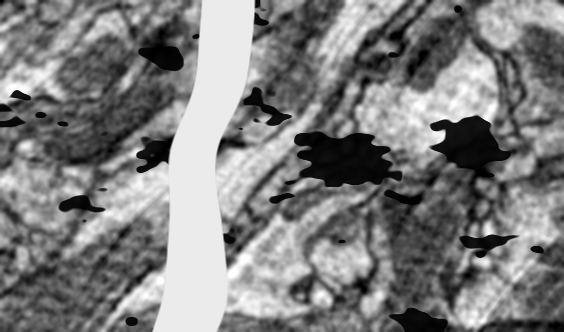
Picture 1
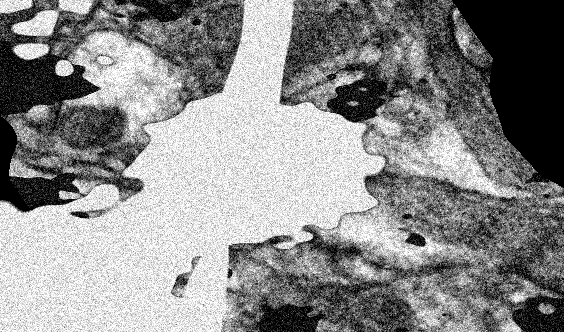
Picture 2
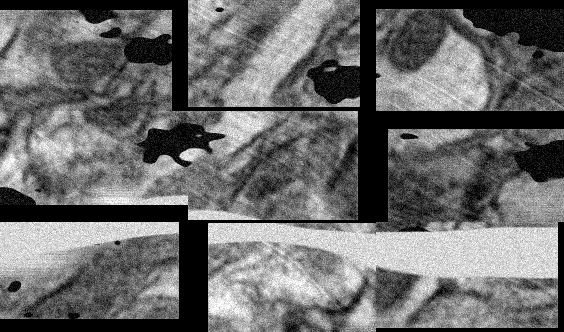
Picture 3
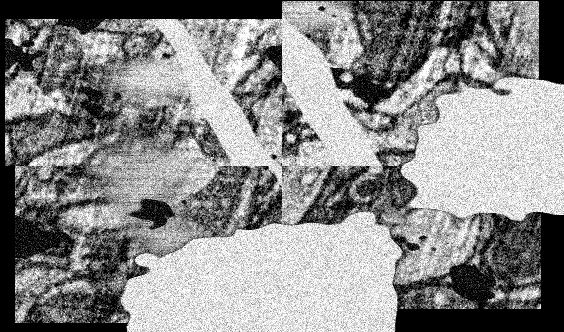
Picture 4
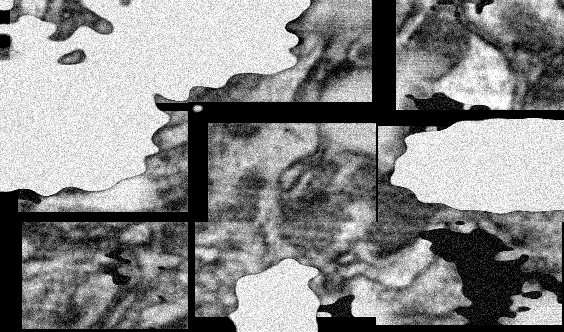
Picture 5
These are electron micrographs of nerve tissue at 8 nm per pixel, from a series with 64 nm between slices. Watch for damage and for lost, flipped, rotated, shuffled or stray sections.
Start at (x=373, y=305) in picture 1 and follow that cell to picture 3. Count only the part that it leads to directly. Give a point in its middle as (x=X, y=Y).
(x=363, y=314)

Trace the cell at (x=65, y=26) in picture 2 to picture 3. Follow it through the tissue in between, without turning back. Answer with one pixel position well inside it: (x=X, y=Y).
(x=504, y=69)

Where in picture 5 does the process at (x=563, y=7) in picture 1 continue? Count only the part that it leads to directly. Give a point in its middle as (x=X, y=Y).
(x=514, y=12)

